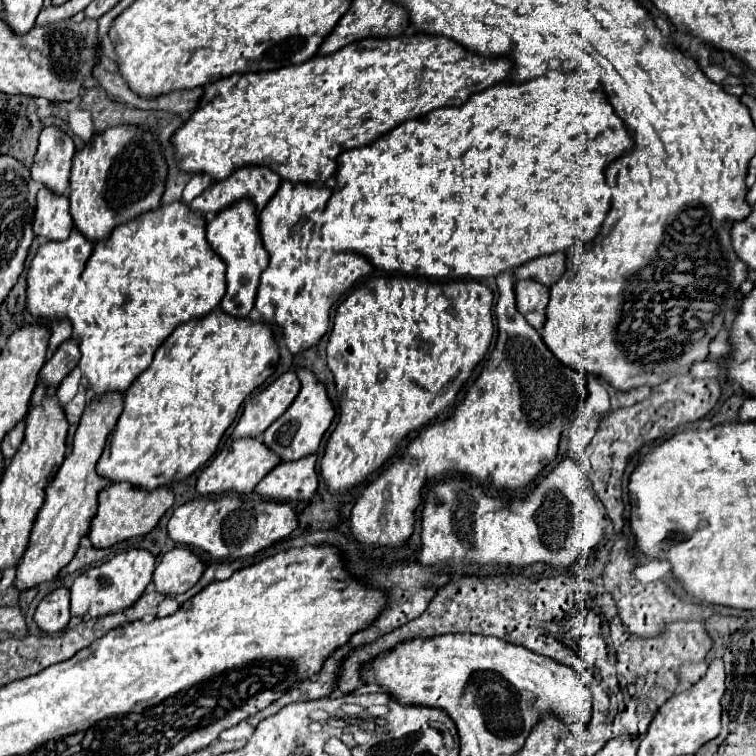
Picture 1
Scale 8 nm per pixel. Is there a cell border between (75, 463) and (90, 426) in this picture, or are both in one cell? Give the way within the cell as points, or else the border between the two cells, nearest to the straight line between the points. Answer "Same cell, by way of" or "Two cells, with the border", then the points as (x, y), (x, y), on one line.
Same cell, by way of (81, 446)

